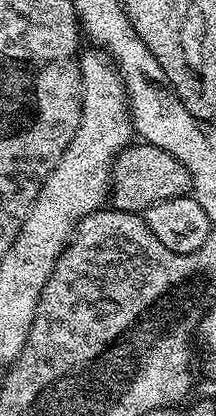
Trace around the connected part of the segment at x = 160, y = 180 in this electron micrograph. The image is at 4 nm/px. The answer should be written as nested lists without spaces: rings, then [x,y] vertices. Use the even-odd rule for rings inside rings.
[[[133,143],[120,152],[112,165],[110,205],[111,208],[127,213],[143,214],[144,210],[154,207],[154,203],[189,196],[191,188],[190,171],[186,171],[186,167],[182,167],[182,163],[178,163],[170,151],[162,151],[162,147],[153,145]]]

